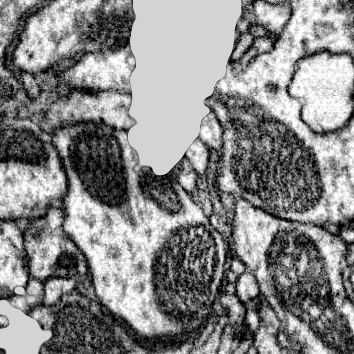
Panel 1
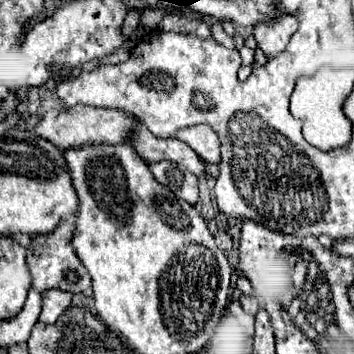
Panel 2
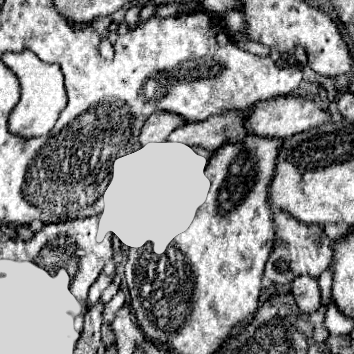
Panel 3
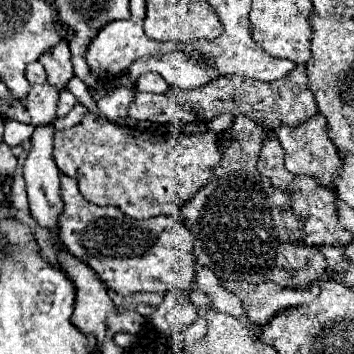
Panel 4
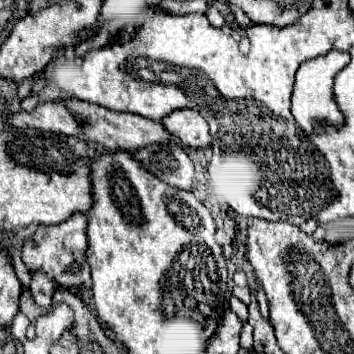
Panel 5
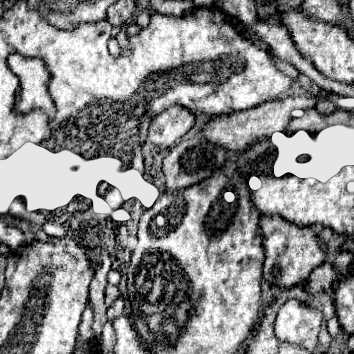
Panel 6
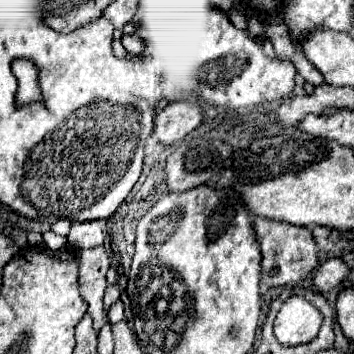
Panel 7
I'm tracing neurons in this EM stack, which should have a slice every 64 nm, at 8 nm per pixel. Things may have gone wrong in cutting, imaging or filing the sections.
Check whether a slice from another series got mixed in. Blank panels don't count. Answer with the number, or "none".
4

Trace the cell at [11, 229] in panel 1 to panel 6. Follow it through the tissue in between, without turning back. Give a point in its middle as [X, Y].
[353, 303]

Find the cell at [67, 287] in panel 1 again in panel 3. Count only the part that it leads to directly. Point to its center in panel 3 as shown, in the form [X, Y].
[306, 293]

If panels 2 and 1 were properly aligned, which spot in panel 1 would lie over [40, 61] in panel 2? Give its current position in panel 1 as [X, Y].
[37, 48]

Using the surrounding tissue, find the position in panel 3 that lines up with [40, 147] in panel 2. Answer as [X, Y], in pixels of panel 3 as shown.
[316, 134]

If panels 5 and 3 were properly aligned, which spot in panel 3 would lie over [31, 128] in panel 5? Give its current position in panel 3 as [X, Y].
[322, 128]

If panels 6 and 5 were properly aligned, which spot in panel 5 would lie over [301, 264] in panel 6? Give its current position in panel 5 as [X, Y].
[52, 264]

